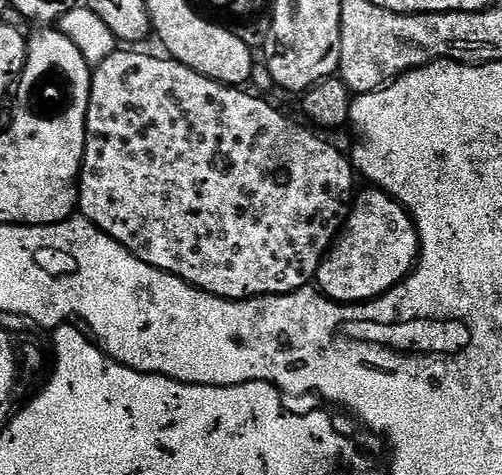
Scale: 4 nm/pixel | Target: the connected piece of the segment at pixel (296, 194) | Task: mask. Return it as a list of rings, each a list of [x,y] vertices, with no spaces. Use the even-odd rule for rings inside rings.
[[[116,51],[112,55],[108,55],[108,59],[104,59],[104,63],[93,66],[92,76],[90,78],[90,102],[88,103],[88,111],[86,112],[86,150],[82,156],[82,171],[78,182],[78,204],[81,216],[87,221],[91,221],[97,229],[114,241],[120,242],[125,249],[132,255],[139,257],[145,265],[152,266],[153,269],[162,269],[166,273],[176,275],[180,279],[184,279],[190,285],[195,285],[197,289],[202,289],[205,293],[211,293],[217,297],[223,297],[225,301],[246,301],[250,297],[267,297],[273,293],[294,293],[298,289],[305,289],[317,278],[318,268],[326,254],[330,252],[340,230],[343,228],[344,222],[350,212],[351,204],[356,196],[356,188],[354,189],[354,177],[356,178],[356,170],[352,164],[351,158],[346,157],[334,145],[329,145],[322,136],[317,132],[311,131],[305,124],[297,125],[294,121],[289,121],[284,114],[278,109],[273,109],[266,101],[261,101],[258,97],[253,97],[247,90],[242,87],[232,85],[221,85],[218,81],[208,79],[204,75],[200,75],[195,69],[190,69],[186,65],[181,65],[178,61],[162,57],[149,57],[146,53],[122,53]]]

